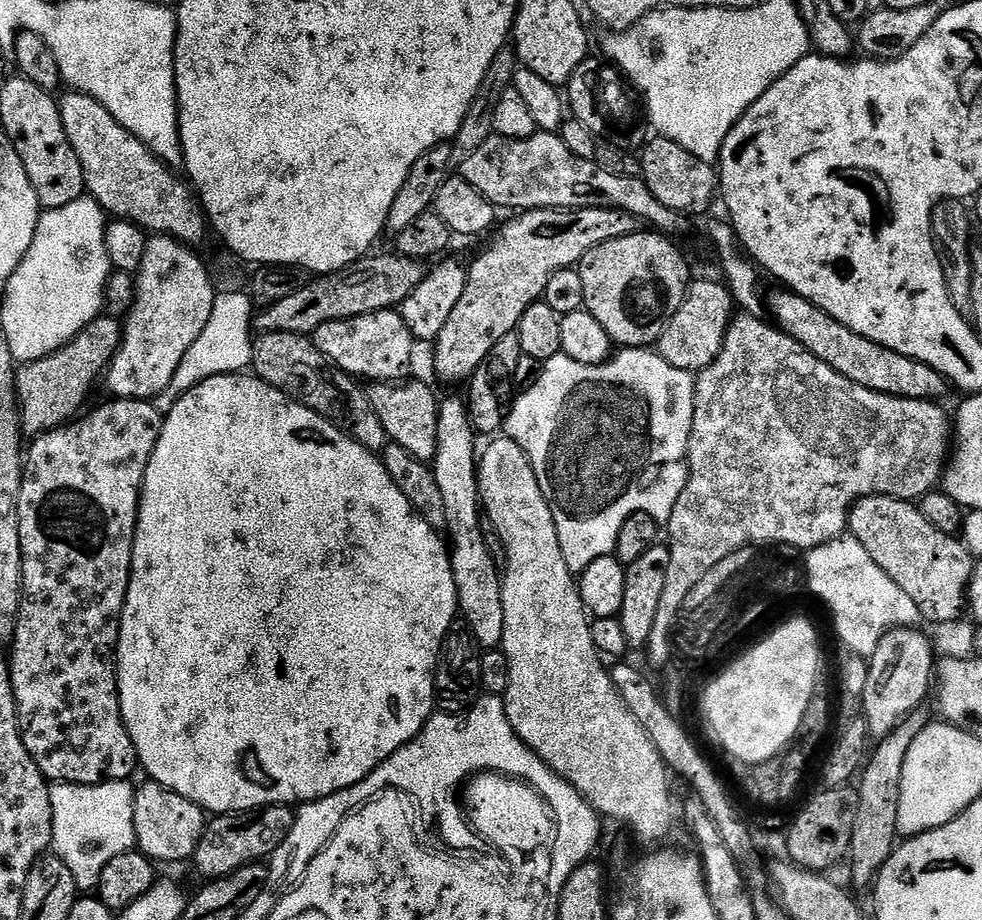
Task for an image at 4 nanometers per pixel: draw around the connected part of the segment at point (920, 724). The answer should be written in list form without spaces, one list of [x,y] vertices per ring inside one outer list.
[[[917,710],[909,714],[890,735],[883,737],[872,752],[872,757],[863,765],[859,773],[858,814],[854,818],[854,838],[850,838],[850,850],[847,859],[852,860],[852,880],[858,887],[864,888],[873,883],[876,873],[892,856],[892,850],[898,843],[898,806],[899,786],[904,778],[906,754],[918,738],[920,731],[929,724],[929,717]]]

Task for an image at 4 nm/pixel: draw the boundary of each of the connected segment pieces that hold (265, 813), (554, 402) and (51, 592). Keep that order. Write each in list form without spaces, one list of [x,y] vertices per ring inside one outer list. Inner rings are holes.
[[[277,806],[261,808],[254,812],[237,812],[235,814],[220,814],[207,821],[202,842],[198,842],[198,850],[194,857],[194,865],[209,881],[222,880],[235,874],[239,868],[248,864],[258,864],[267,861],[267,856],[275,857],[286,837],[291,833],[294,823],[294,812],[291,807]]]
[[[625,348],[617,351],[605,364],[582,365],[566,355],[558,355],[543,361],[544,373],[515,397],[512,411],[508,414],[506,425],[507,439],[513,440],[530,458],[534,474],[538,478],[538,486],[542,486],[542,494],[548,500],[550,510],[554,514],[554,522],[558,526],[558,538],[562,542],[562,554],[566,558],[566,566],[570,566],[573,574],[585,572],[594,562],[603,556],[615,553],[620,531],[626,521],[638,512],[648,513],[651,508],[671,509],[674,500],[670,495],[664,496],[664,472],[672,472],[688,459],[692,446],[692,427],[696,422],[696,380],[693,373],[683,372],[670,362],[660,357],[659,351],[648,348]]]
[[[118,398],[112,403],[114,404],[98,409],[93,416],[86,417],[81,424],[69,423],[52,432],[43,432],[31,441],[26,452],[26,479],[22,482],[22,494],[18,498],[23,596],[16,635],[10,644],[12,693],[16,695],[16,715],[20,718],[20,733],[30,758],[36,763],[45,780],[62,784],[106,784],[110,780],[127,781],[128,775],[138,768],[136,748],[132,745],[120,709],[120,683],[116,680],[116,644],[120,640],[120,619],[124,613],[128,583],[132,577],[132,551],[136,541],[136,519],[140,517],[140,496],[144,492],[146,470],[164,432],[166,416],[155,403],[147,400]]]

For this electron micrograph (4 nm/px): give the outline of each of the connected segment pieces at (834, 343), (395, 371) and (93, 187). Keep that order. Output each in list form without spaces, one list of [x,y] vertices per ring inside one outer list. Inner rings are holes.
[[[779,290],[766,300],[766,308],[774,321],[775,327],[794,338],[814,358],[826,362],[830,370],[838,370],[850,382],[858,387],[871,392],[877,392],[883,396],[901,396],[907,400],[931,400],[935,401],[946,389],[944,377],[938,375],[935,370],[919,364],[916,360],[910,360],[897,352],[886,350],[854,334],[852,330],[842,326],[840,322],[827,316],[820,308],[813,306],[811,302],[802,298],[791,290]]]
[[[396,310],[328,322],[317,332],[311,333],[310,339],[316,349],[347,376],[359,378],[364,382],[376,380],[372,382],[379,382],[384,386],[409,379],[412,351],[418,348],[417,340],[410,334],[406,322]]]
[[[75,90],[67,94],[69,96],[61,95],[58,100],[60,117],[62,126],[66,130],[66,138],[70,138],[70,146],[74,154],[78,154],[78,162],[82,162],[87,195],[98,201],[109,217],[117,220],[131,220],[133,224],[143,228],[149,234],[170,236],[181,244],[200,246],[196,244],[204,240],[206,217],[193,189],[183,179],[180,181],[173,169],[161,162],[137,136],[126,131],[94,98]]]

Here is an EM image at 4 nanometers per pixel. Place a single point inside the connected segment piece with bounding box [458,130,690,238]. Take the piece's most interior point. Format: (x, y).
(538, 172)

